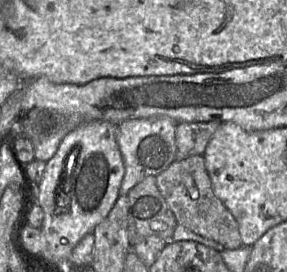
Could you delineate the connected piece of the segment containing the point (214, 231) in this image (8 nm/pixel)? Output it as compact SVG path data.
M203 155L175 160L155 176L157 187L179 225L220 243L225 249L237 249L242 246L237 222L221 200L215 196L204 162Z

